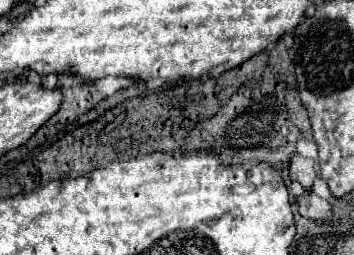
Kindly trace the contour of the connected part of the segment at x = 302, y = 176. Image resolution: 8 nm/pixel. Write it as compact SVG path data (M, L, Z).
M294 153L294 155L290 157L288 173L290 173L290 179L302 183L304 189L310 189L310 187L312 187L312 181L316 179L316 173L314 173L314 159L302 157L302 155Z

